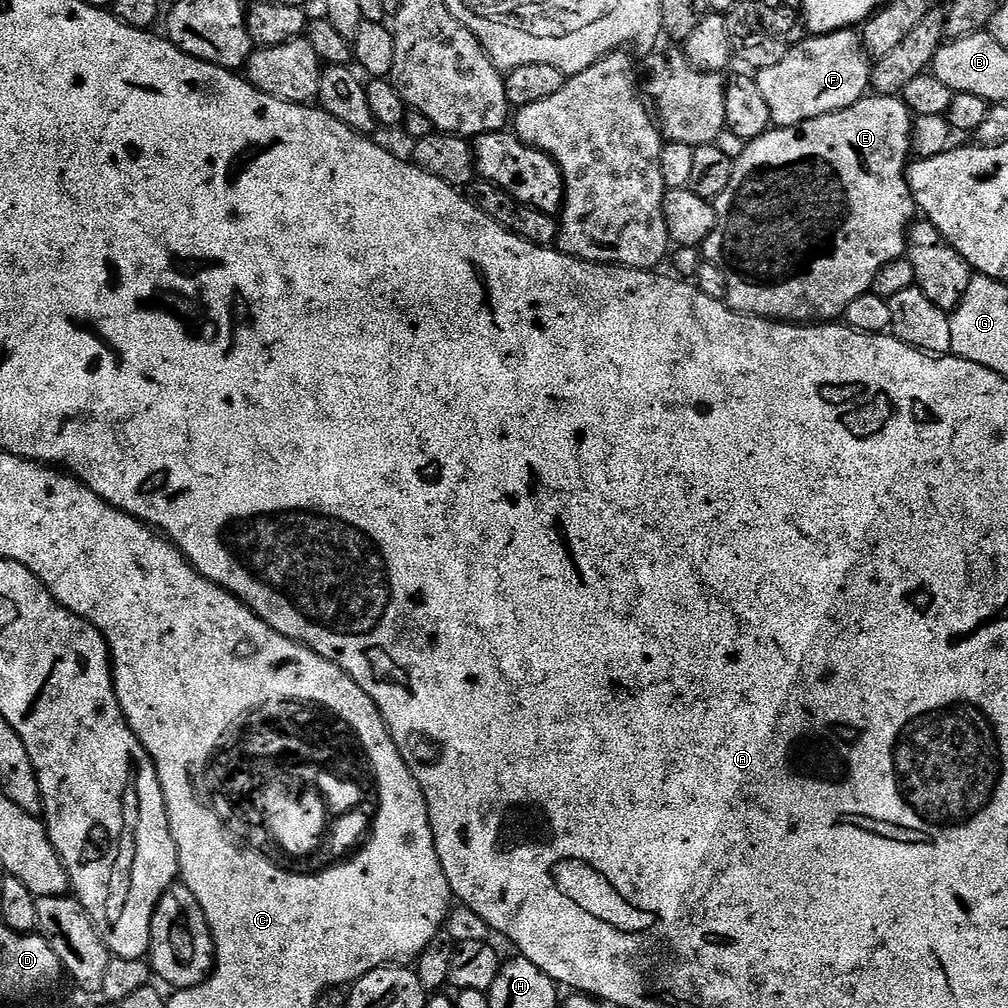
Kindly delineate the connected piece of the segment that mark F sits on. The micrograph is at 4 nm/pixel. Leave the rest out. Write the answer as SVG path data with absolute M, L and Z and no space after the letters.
M855 31L831 32L825 36L809 35L807 39L801 44L793 43L789 47L788 56L782 58L778 66L766 66L755 73L758 90L762 90L762 94L766 97L766 106L770 108L772 124L775 127L789 128L810 118L818 118L822 114L849 108L869 91L870 60Z

